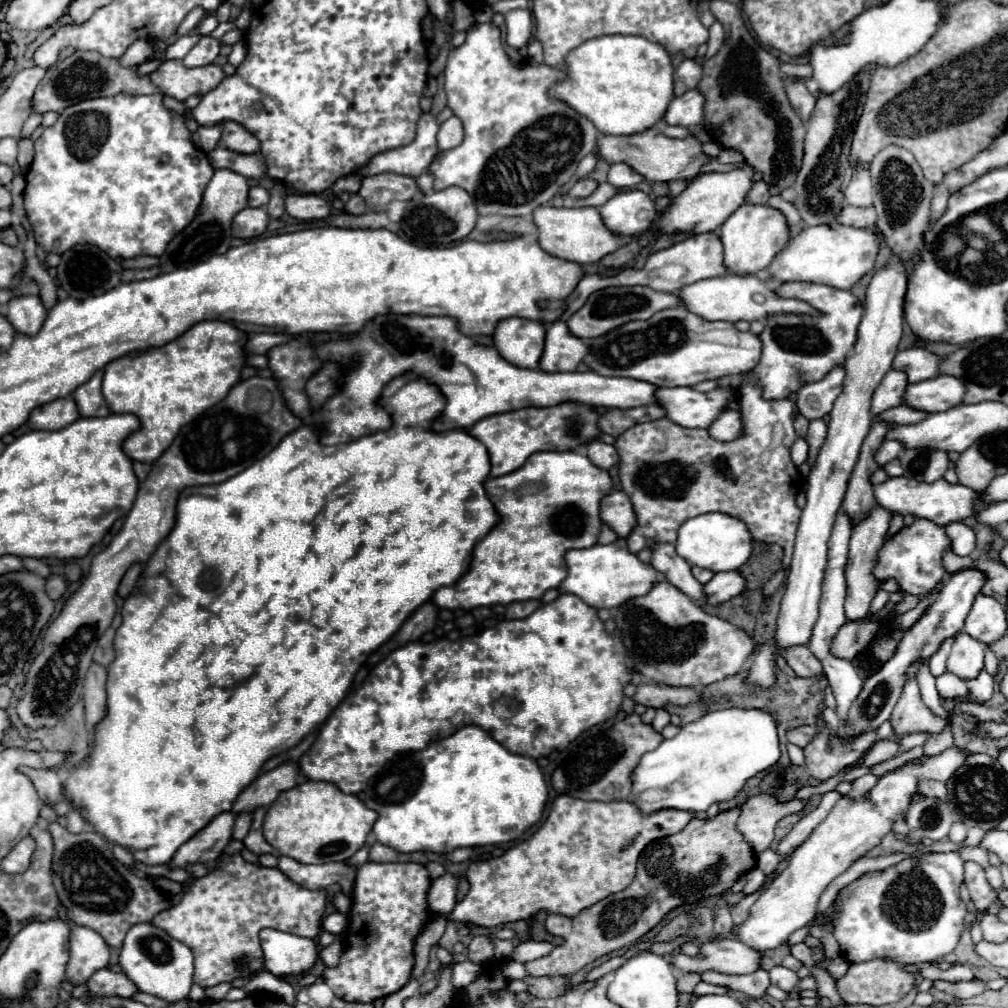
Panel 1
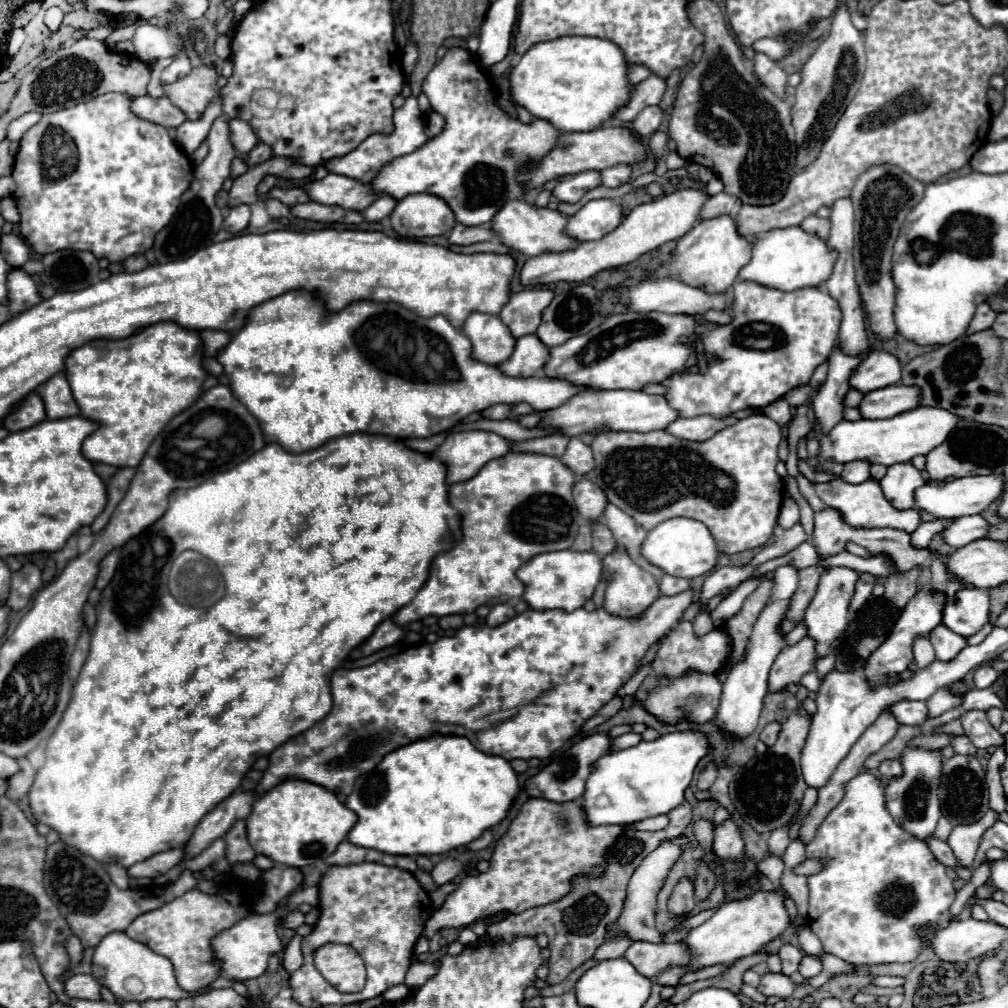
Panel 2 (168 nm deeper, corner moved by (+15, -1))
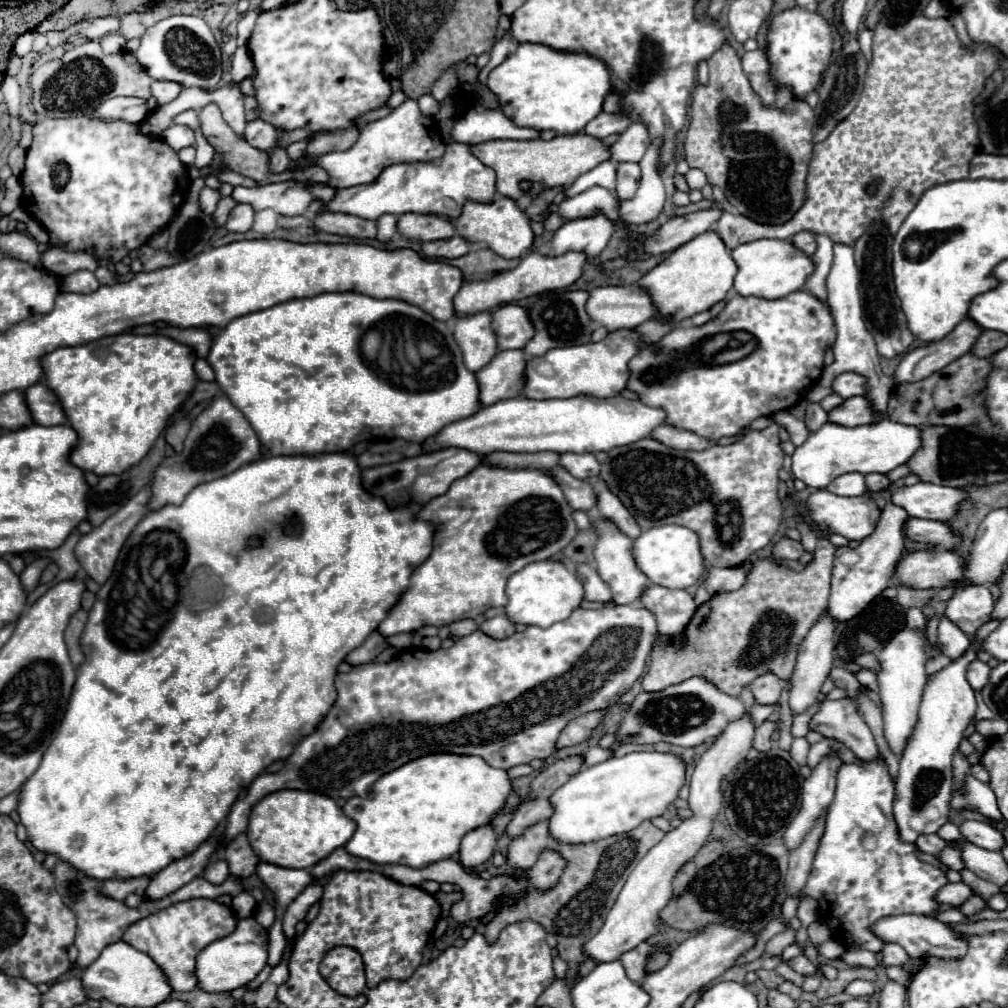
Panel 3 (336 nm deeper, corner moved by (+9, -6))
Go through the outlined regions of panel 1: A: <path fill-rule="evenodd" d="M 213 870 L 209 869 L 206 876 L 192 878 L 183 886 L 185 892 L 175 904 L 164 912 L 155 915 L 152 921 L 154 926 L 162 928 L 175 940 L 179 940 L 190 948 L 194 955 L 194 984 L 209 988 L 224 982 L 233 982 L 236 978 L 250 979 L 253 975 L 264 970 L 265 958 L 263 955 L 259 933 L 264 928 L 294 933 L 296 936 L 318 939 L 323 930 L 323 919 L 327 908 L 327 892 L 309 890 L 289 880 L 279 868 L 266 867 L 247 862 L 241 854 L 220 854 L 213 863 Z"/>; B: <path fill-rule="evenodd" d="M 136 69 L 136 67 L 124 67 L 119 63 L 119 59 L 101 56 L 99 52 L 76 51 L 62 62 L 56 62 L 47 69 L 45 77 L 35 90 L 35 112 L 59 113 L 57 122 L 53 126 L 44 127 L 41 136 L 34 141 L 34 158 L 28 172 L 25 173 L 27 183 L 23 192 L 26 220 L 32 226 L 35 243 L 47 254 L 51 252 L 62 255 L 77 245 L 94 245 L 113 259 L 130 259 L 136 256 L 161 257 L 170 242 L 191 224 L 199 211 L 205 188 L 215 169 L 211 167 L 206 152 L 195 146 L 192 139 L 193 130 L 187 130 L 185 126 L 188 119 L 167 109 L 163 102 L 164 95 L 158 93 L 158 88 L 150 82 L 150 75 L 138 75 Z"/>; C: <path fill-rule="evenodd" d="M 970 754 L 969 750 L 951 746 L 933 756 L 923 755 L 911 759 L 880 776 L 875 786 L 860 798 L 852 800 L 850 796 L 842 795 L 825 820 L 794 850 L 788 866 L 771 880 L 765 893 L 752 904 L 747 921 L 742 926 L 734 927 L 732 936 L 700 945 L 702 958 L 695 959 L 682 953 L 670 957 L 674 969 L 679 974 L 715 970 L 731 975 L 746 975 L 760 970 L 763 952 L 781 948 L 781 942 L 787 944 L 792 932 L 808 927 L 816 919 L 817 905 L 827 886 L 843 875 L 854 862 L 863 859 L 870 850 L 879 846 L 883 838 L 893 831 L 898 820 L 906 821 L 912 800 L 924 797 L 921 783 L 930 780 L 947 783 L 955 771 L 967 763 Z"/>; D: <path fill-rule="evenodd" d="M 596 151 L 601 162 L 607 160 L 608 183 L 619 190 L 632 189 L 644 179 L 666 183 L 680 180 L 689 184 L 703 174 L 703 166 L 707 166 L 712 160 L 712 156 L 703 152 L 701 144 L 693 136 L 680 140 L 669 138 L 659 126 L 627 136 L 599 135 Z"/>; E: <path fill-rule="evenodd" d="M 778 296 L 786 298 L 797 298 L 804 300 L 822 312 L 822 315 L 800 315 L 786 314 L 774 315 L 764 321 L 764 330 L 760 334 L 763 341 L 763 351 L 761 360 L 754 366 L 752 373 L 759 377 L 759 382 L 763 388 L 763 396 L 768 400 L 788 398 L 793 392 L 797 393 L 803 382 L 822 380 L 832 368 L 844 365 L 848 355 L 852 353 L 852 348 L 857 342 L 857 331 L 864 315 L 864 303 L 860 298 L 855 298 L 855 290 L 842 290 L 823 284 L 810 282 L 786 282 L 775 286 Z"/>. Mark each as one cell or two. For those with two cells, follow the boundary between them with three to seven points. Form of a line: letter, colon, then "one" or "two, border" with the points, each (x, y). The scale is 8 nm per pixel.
A: one
B: two, border (157, 93), (90, 97), (82, 99), (77, 103), (72, 103), (59, 113)
C: two, border (732, 936), (747, 944), (762, 952)
D: two, border (608, 166), (616, 161), (624, 161), (644, 178)
E: one

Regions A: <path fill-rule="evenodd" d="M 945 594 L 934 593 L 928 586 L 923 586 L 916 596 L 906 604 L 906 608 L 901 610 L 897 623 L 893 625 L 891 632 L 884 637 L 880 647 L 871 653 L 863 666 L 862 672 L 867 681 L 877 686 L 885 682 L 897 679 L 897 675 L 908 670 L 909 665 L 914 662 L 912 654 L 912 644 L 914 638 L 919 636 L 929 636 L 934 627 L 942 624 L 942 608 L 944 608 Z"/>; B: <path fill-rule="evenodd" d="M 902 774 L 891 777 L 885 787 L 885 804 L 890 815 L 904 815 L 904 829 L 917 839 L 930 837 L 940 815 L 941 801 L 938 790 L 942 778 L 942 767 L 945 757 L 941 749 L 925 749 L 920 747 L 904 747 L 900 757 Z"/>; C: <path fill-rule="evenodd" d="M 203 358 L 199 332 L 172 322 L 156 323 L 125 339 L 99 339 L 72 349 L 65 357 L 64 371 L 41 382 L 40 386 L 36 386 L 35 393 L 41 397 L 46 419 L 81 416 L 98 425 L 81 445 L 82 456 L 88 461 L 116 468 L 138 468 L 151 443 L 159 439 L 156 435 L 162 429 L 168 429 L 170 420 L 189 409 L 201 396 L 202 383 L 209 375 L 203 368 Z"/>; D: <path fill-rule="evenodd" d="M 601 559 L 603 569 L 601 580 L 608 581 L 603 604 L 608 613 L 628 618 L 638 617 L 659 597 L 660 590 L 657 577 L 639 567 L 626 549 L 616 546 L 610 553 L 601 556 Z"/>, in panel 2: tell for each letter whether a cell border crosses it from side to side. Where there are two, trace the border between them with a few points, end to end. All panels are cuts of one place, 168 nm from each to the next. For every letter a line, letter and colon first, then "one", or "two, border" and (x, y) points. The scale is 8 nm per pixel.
A: one
B: one
C: two, border (63, 372), (73, 401), (81, 415)
D: one

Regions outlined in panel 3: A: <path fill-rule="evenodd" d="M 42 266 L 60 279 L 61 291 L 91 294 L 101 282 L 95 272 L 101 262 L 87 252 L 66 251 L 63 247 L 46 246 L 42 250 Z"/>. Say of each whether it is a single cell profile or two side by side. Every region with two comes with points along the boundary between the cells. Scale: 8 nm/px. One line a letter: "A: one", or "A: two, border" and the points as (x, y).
A: two, border (92, 272), (87, 269), (79, 269), (59, 278)

